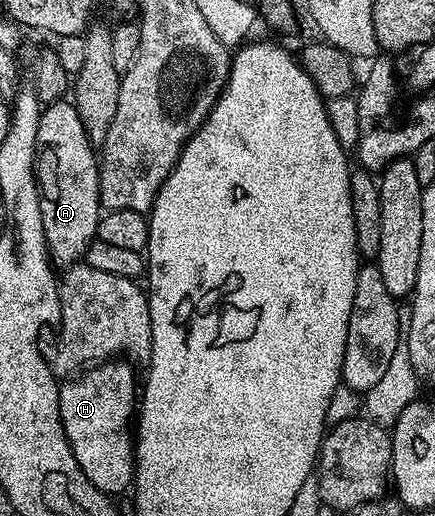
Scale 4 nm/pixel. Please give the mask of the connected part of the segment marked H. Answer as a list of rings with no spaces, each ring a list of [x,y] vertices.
[[[110,358],[84,369],[76,378],[66,379],[59,387],[59,418],[63,422],[63,430],[65,431],[67,442],[71,446],[71,454],[75,454],[75,462],[79,462],[79,470],[83,470],[83,474],[87,474],[87,482],[91,482],[91,486],[95,486],[99,491],[106,494],[114,494],[113,492],[128,493],[133,482],[135,471],[135,436],[131,431],[131,421],[134,419],[135,409],[139,404],[139,376],[133,373],[132,367],[134,368],[134,365],[128,359]]]

